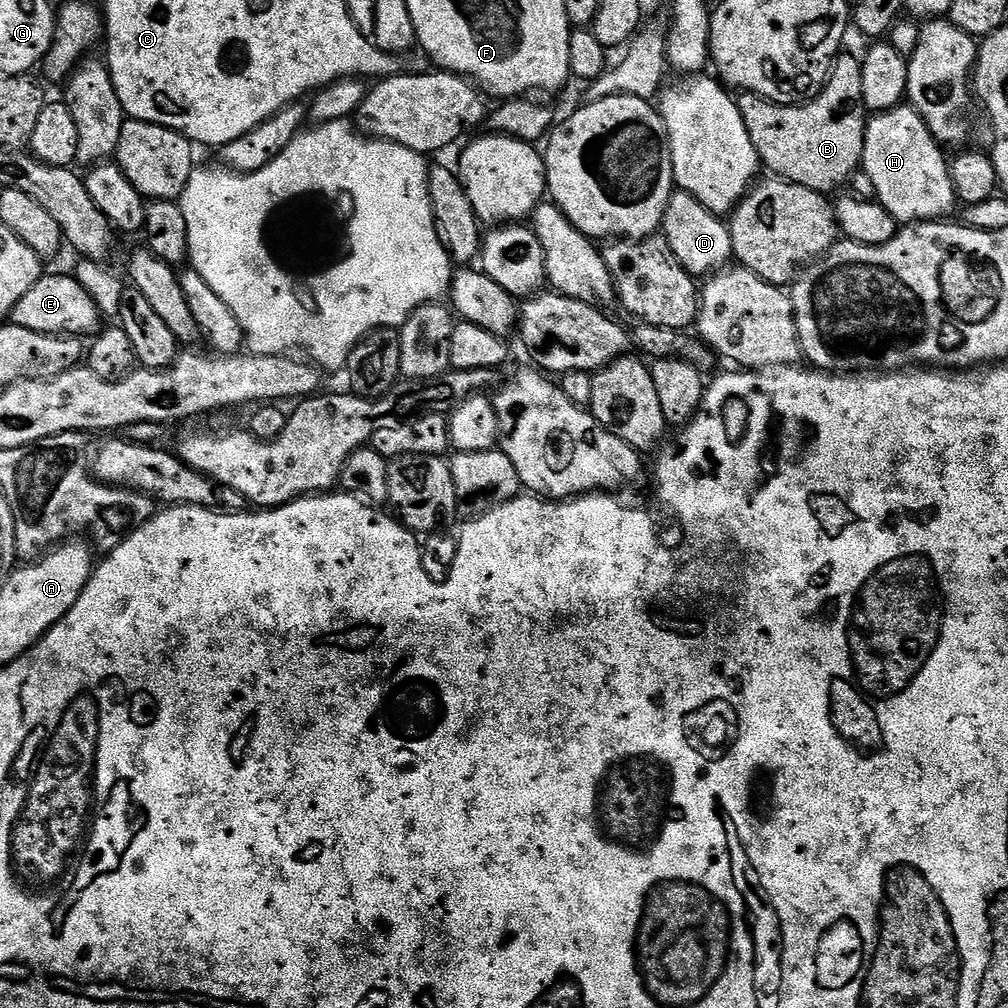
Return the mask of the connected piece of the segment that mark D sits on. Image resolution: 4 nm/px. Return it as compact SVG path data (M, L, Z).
M673 191L668 199L662 235L666 242L670 242L670 250L674 250L678 262L682 262L684 269L694 278L707 277L723 269L733 259L731 227L721 217L706 210L706 206L688 192Z

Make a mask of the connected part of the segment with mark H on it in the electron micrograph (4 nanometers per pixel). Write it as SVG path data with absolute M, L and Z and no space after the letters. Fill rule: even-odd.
M901 104L888 112L877 113L869 119L863 142L861 169L874 185L877 203L880 203L897 223L934 222L947 217L944 215L950 213L953 206L957 205L950 164L943 152L945 151L930 134L922 117L911 105Z

